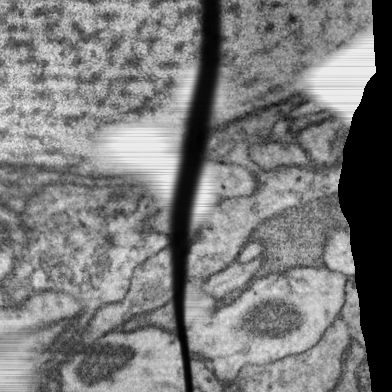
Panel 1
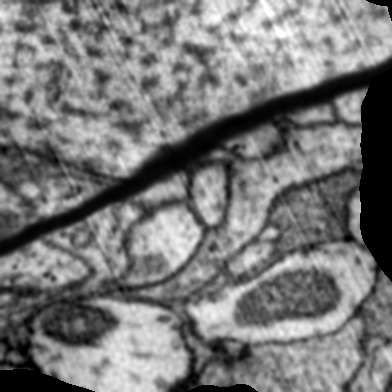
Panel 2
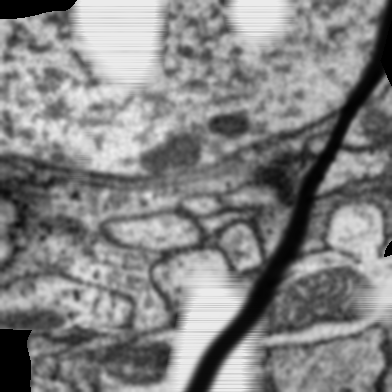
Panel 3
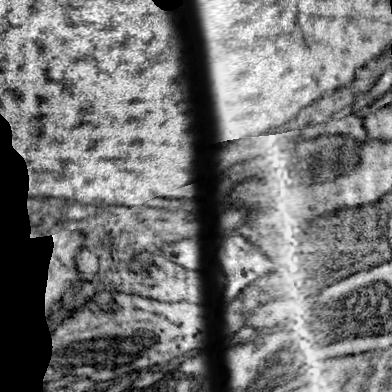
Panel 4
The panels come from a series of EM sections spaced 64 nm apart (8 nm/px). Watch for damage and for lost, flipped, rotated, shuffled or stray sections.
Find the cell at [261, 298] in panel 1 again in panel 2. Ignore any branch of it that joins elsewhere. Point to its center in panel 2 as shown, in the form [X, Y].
[311, 293]

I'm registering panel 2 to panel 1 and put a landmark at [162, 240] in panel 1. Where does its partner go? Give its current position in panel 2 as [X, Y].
[145, 202]

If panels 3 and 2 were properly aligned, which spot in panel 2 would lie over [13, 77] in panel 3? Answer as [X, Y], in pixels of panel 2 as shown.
[10, 66]

